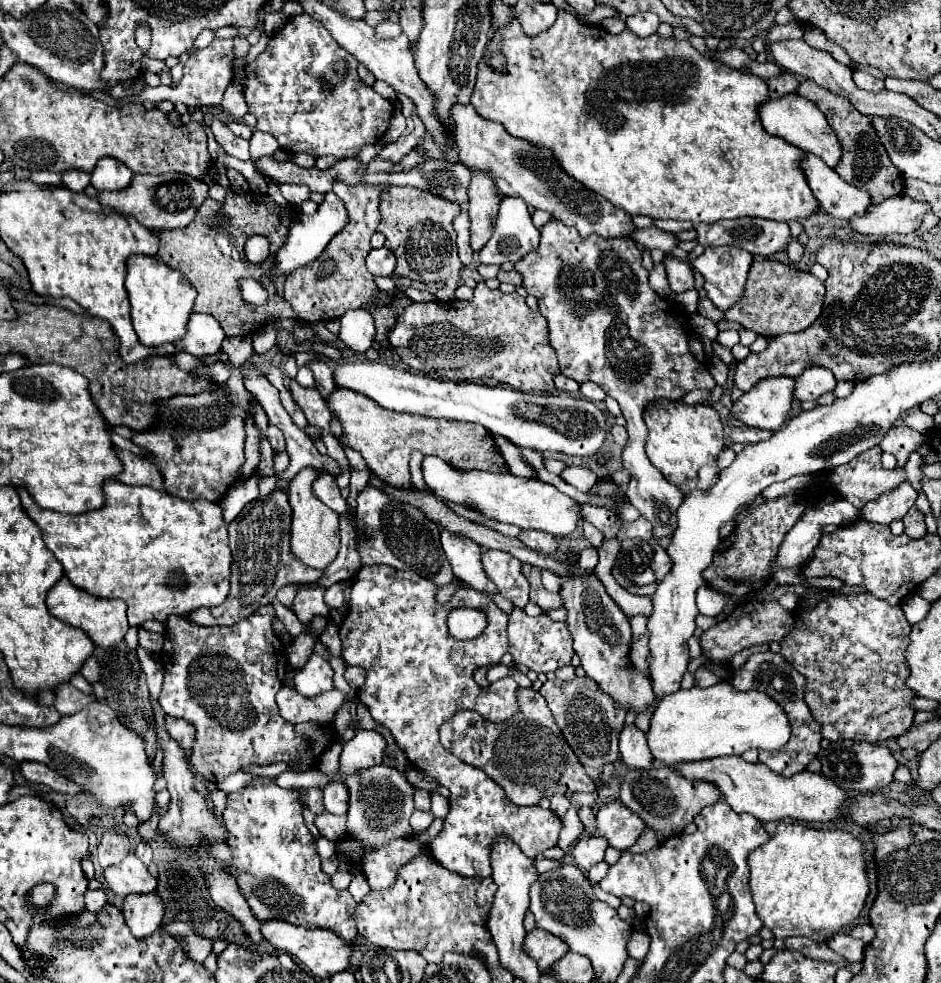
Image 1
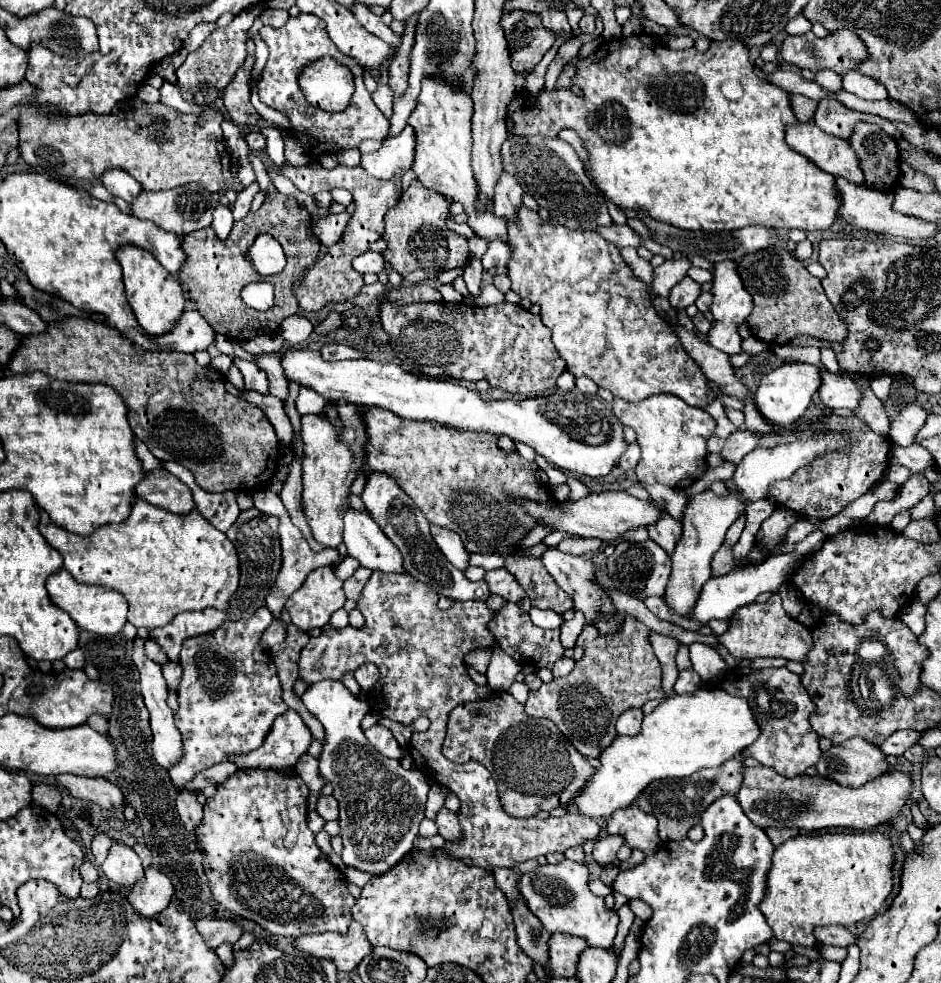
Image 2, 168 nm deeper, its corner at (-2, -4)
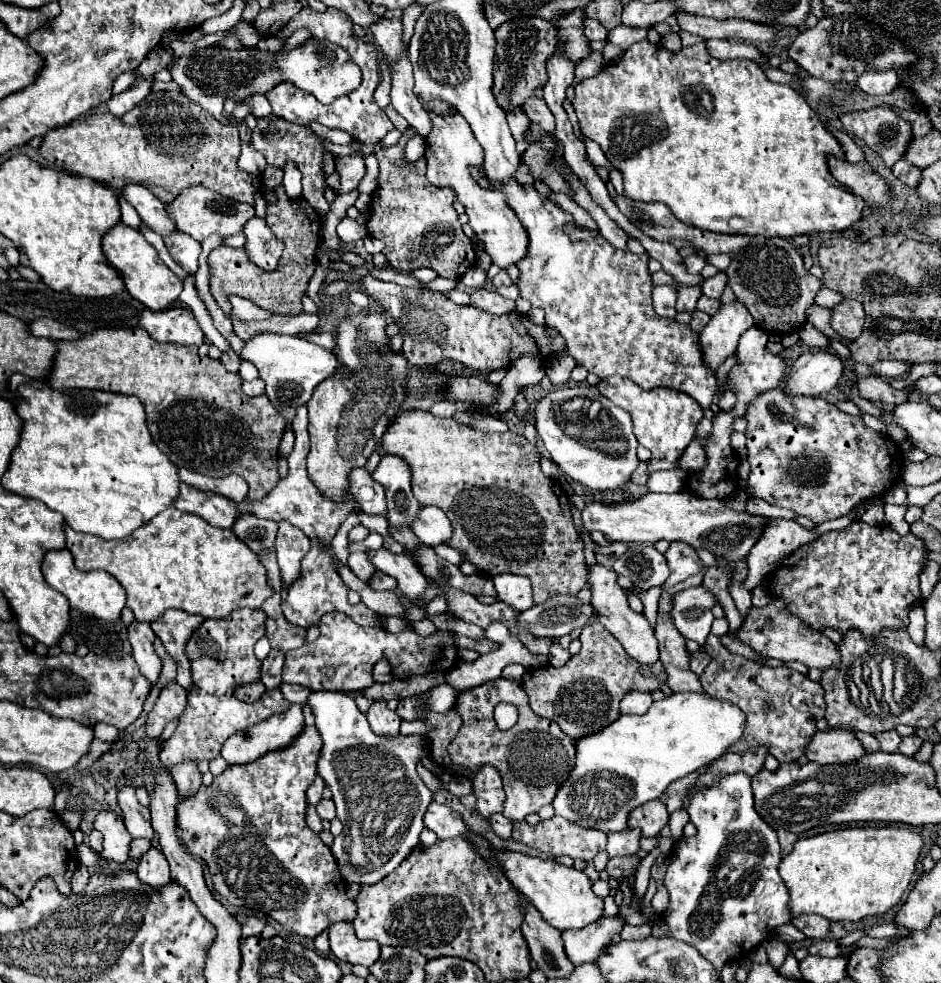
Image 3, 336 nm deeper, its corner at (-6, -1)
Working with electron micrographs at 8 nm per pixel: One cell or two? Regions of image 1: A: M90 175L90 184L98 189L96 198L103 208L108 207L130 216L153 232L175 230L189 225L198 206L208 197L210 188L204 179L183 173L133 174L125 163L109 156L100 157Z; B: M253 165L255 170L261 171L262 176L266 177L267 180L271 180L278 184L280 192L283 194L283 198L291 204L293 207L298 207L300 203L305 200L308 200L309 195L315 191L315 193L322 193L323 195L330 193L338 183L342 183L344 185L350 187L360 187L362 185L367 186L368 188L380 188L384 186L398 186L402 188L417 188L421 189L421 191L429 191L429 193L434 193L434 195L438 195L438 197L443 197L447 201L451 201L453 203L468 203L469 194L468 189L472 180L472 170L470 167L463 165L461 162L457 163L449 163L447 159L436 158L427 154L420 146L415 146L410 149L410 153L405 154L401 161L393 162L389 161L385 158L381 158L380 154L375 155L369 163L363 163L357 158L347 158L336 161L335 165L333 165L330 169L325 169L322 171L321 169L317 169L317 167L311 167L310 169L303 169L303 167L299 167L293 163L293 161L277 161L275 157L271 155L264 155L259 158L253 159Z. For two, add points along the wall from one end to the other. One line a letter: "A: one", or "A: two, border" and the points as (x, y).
A: two, border (133, 174), (125, 188), (98, 191)
B: two, border (278, 184), (301, 184), (311, 192)

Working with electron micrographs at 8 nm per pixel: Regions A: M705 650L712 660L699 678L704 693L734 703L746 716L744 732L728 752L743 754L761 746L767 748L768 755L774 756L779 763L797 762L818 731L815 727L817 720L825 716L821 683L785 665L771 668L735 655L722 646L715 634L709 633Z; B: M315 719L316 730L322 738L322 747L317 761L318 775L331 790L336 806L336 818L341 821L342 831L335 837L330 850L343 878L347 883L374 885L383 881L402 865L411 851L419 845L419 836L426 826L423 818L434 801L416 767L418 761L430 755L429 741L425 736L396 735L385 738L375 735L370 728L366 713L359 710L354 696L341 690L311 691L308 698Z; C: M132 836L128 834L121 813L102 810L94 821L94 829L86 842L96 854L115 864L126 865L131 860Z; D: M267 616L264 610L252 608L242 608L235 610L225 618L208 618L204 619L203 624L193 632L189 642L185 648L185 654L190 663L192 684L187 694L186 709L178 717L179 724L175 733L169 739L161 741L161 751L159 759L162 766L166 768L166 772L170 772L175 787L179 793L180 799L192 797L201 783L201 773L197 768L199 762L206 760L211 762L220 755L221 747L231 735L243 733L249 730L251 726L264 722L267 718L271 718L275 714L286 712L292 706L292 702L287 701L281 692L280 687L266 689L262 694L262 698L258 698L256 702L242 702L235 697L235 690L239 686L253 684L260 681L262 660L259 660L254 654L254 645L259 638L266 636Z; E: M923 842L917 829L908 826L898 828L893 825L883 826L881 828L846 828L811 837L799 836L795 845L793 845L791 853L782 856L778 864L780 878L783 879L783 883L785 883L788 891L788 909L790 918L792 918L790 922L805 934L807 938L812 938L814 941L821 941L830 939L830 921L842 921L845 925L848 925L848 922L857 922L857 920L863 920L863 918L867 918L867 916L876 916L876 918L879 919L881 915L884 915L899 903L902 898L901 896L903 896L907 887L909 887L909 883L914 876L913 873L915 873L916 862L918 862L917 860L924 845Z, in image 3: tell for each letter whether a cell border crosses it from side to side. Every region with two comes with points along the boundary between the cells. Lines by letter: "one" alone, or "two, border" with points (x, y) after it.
A: one
B: one
C: two, border (94, 829), (103, 836), (103, 847), (100, 855)
D: two, border (197, 764), (192, 760), (187, 760), (177, 763), (170, 771)
E: two, border (792, 919), (803, 913), (817, 913), (829, 921)

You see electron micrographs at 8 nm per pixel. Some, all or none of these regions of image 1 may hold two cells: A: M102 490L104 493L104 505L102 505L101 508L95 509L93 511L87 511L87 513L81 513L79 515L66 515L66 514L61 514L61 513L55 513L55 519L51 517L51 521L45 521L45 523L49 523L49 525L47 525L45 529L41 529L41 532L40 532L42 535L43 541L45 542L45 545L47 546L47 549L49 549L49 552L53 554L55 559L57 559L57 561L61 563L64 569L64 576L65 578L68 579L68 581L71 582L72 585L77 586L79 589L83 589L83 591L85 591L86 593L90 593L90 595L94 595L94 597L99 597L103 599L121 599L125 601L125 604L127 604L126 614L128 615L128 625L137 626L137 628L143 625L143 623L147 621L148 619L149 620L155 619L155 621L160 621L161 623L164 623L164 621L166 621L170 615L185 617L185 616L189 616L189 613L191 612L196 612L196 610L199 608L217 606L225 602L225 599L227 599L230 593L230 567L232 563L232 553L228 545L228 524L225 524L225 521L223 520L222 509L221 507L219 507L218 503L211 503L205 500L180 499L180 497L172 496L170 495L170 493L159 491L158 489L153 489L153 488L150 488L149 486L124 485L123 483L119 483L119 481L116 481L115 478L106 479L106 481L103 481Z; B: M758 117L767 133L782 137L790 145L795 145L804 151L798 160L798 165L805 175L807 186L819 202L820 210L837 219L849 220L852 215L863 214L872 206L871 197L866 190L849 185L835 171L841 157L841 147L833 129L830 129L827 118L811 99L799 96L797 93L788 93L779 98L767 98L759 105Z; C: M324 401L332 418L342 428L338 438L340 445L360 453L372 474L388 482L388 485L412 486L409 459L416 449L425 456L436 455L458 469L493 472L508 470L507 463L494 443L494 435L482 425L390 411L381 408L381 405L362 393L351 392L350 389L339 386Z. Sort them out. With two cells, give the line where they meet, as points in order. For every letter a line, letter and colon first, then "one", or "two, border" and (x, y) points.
A: one
B: two, border (804, 152), (806, 150), (816, 154), (834, 168)
C: one

